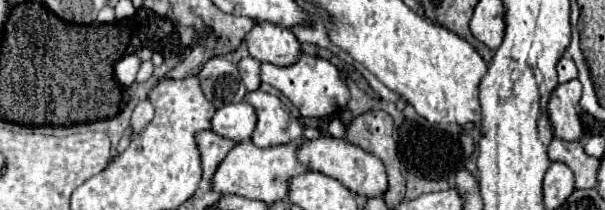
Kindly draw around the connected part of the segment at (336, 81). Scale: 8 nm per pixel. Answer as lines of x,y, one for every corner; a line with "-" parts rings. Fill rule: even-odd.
302,54
296,64
286,66
286,68
272,66
272,64
264,62
262,68
260,68
260,76
262,76
262,82
280,90
300,110
300,114
304,118
332,116
336,112
344,110
350,102
350,90
348,90
346,80
338,72
338,68
334,64
330,64
328,60
324,60
324,58

